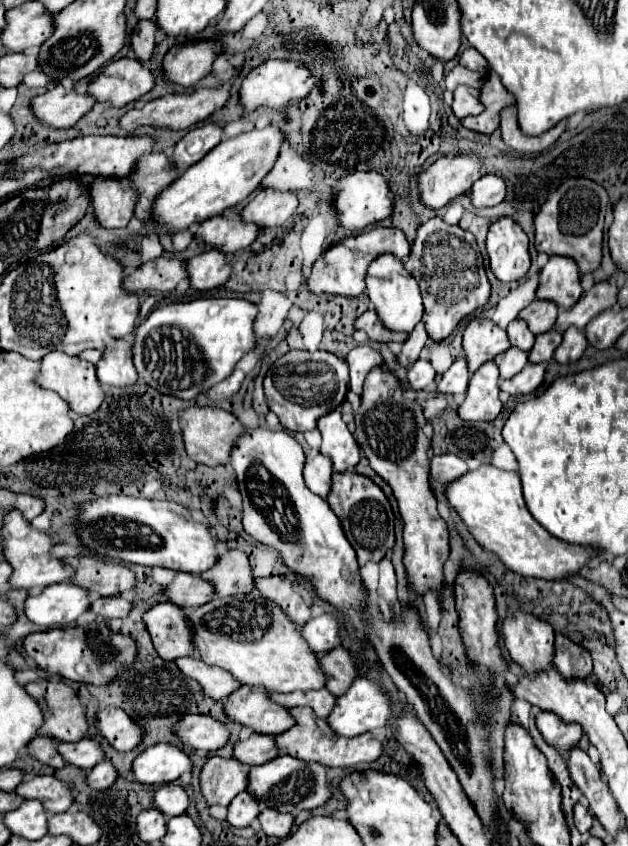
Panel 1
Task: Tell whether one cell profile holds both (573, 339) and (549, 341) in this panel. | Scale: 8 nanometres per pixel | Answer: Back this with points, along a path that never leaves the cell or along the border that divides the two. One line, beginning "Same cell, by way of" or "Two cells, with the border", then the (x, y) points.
Two cells, with the border (554, 357), (557, 347), (559, 347), (559, 345), (561, 344), (562, 334)

